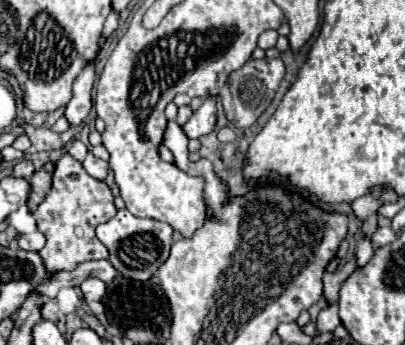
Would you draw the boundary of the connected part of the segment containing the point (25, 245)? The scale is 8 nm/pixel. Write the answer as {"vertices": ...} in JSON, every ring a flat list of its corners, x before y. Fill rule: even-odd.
{"vertices":[[32,232,32,234,26,234,26,236,20,236,18,238,18,246,22,248,22,250,34,250,34,252,40,252,42,248,44,248,44,244,46,244,46,238,44,238,44,234,42,232]]}

